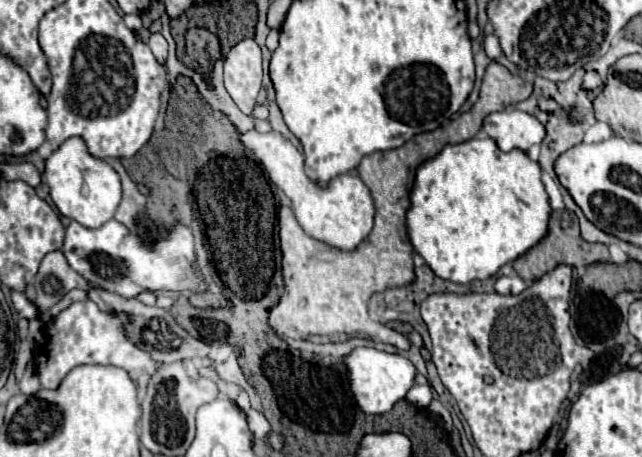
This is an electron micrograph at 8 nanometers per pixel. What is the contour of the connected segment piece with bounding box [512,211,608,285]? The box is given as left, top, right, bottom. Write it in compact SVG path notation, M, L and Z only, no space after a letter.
M554 211L550 217L550 229L548 235L536 245L532 247L528 253L524 253L522 257L518 257L512 265L516 269L516 273L530 285L532 281L536 281L538 277L544 277L546 273L550 273L550 269L556 269L558 265L570 265L570 267L588 267L592 263L606 263L608 261L608 247L602 243L586 243L580 237L580 229L578 229L578 217L572 211Z

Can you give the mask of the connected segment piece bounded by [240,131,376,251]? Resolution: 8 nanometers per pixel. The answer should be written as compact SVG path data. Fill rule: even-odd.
M248 131L240 135L242 143L254 151L257 161L261 161L264 169L268 171L270 182L276 186L274 198L277 210L280 207L290 207L296 215L300 227L306 235L342 251L354 251L372 231L374 227L374 199L370 197L370 189L366 189L364 181L352 173L352 175L338 175L328 183L326 189L320 189L312 185L312 181L304 173L304 155L280 133L258 133Z

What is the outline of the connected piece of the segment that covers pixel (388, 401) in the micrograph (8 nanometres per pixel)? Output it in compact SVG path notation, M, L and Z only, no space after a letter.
M358 347L344 359L344 365L348 367L348 373L350 373L350 387L352 387L354 399L364 413L376 415L376 413L390 411L414 387L416 367L412 365L412 361L408 361L402 355L384 353L372 347Z

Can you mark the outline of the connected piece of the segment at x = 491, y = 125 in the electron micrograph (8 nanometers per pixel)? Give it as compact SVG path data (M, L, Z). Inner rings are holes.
M518 109L490 113L484 119L482 131L490 135L502 151L528 151L532 145L542 143L542 137L546 137L544 125L534 115Z

